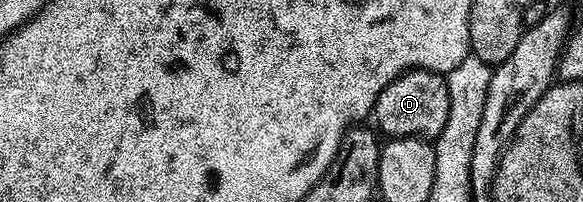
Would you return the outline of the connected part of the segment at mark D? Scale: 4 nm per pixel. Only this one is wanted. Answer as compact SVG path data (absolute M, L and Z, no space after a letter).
M405 71L390 85L386 85L386 89L382 89L374 108L374 120L376 119L377 123L375 123L375 126L381 132L384 130L385 136L398 139L415 139L419 137L429 141L435 140L436 136L442 133L442 129L449 117L450 93L448 92L448 80L439 71Z

